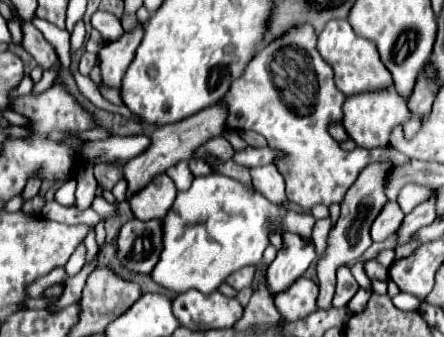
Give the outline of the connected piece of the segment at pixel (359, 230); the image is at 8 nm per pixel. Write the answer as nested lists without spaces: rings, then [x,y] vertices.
[[[385,160],[385,162],[371,162],[369,166],[365,166],[365,170],[361,170],[361,174],[357,176],[357,182],[347,190],[343,202],[341,202],[341,218],[337,222],[335,228],[331,228],[329,232],[329,246],[325,250],[325,256],[317,262],[317,276],[319,276],[319,298],[317,298],[317,308],[331,308],[331,300],[335,294],[335,270],[341,264],[353,264],[355,260],[359,260],[359,256],[371,246],[371,224],[377,218],[377,214],[381,214],[387,198],[385,198],[385,170],[389,170],[389,166],[393,166],[393,162]]]

